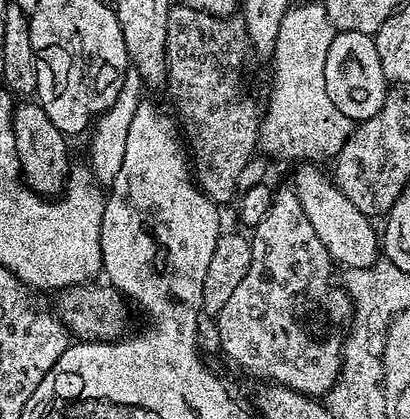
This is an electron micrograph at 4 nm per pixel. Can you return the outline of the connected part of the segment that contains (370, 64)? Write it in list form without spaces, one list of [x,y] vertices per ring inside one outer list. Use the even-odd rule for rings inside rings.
[[[337,31],[326,54],[324,75],[326,92],[334,103],[334,108],[355,123],[372,119],[381,111],[388,91],[385,73],[379,63],[375,39],[360,32]]]

